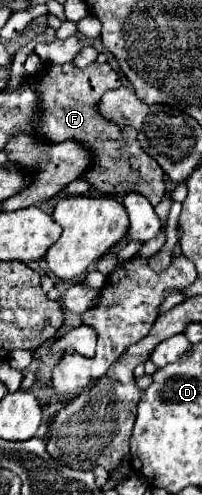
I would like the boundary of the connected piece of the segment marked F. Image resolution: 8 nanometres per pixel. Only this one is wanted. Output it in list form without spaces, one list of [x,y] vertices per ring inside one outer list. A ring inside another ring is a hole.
[[[94,62],[86,68],[76,68],[74,64],[62,64],[62,66],[44,64],[44,68],[28,80],[40,98],[38,126],[34,126],[36,132],[50,142],[78,140],[92,150],[94,164],[82,178],[86,178],[102,194],[110,194],[118,200],[124,198],[124,194],[130,190],[146,196],[152,206],[156,206],[164,198],[166,194],[162,178],[164,172],[158,166],[158,162],[154,162],[154,158],[150,158],[140,148],[136,132],[130,128],[120,130],[118,126],[106,122],[96,112],[96,104],[100,102],[102,94],[122,84],[120,76],[110,68],[108,62],[106,64]]]

